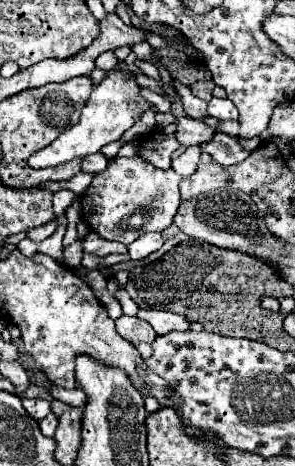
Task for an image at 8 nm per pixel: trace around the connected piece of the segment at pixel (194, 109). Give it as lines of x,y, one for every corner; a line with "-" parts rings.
173,81
171,85
173,85
175,93
181,97
181,103
183,103
185,113
187,113
189,117
193,117
193,119
203,119
203,117
205,117
205,101
193,97
191,89
185,87
185,85
179,83
179,81

